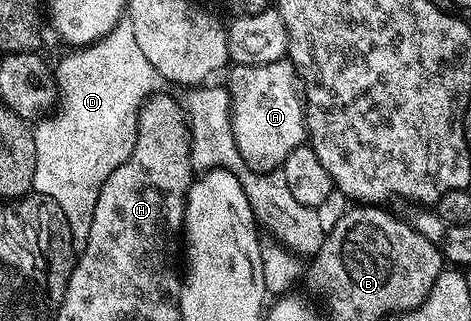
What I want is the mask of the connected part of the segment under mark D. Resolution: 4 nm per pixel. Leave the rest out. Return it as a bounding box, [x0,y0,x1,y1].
[32,17,158,241]

